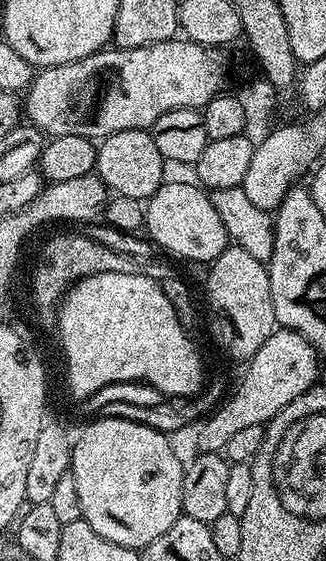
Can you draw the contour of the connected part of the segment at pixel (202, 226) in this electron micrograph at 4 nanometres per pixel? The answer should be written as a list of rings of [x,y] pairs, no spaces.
[[[193,181],[162,183],[160,189],[145,203],[143,231],[160,250],[162,247],[181,259],[190,259],[202,265],[208,265],[219,258],[227,246],[225,226],[223,221],[219,221],[219,213],[215,213],[215,205],[211,205],[209,191]]]

